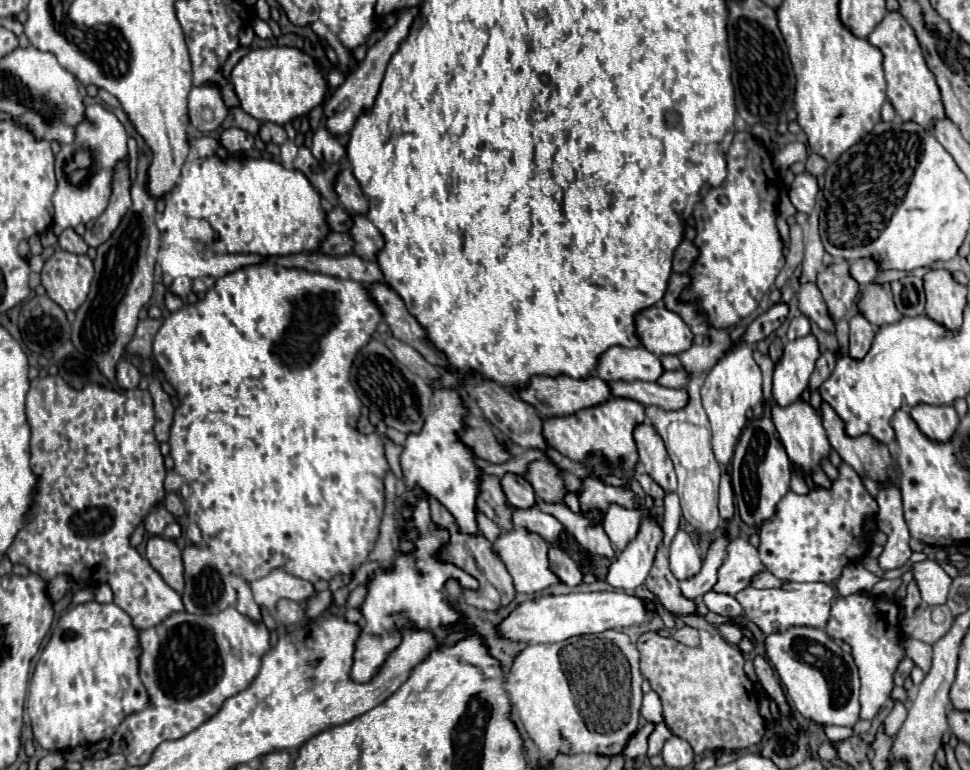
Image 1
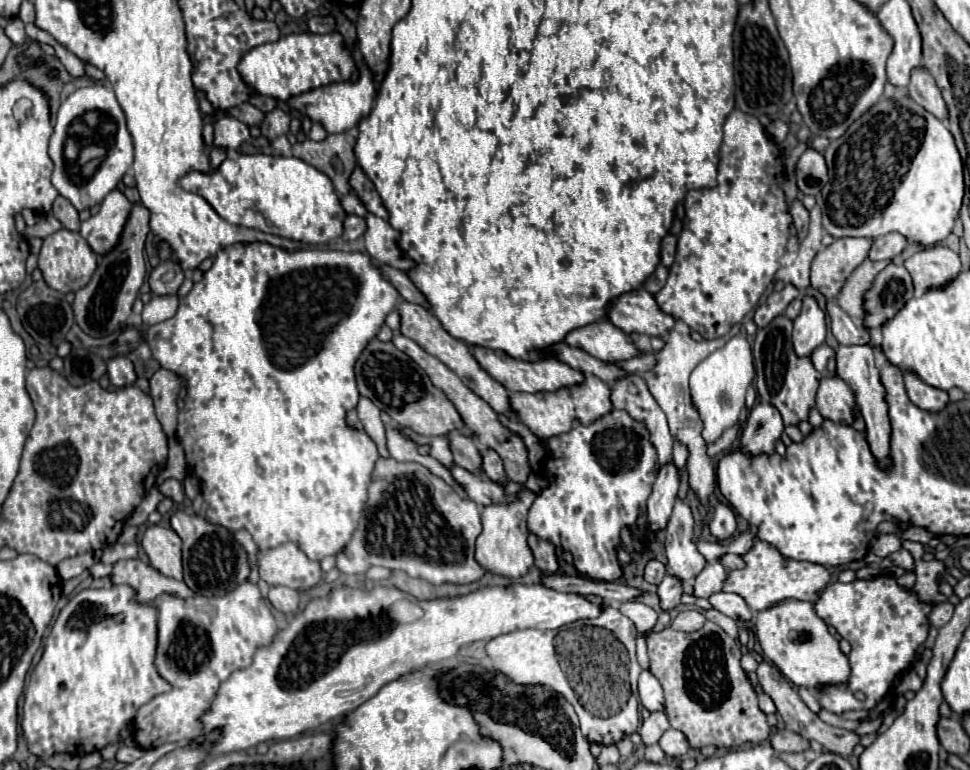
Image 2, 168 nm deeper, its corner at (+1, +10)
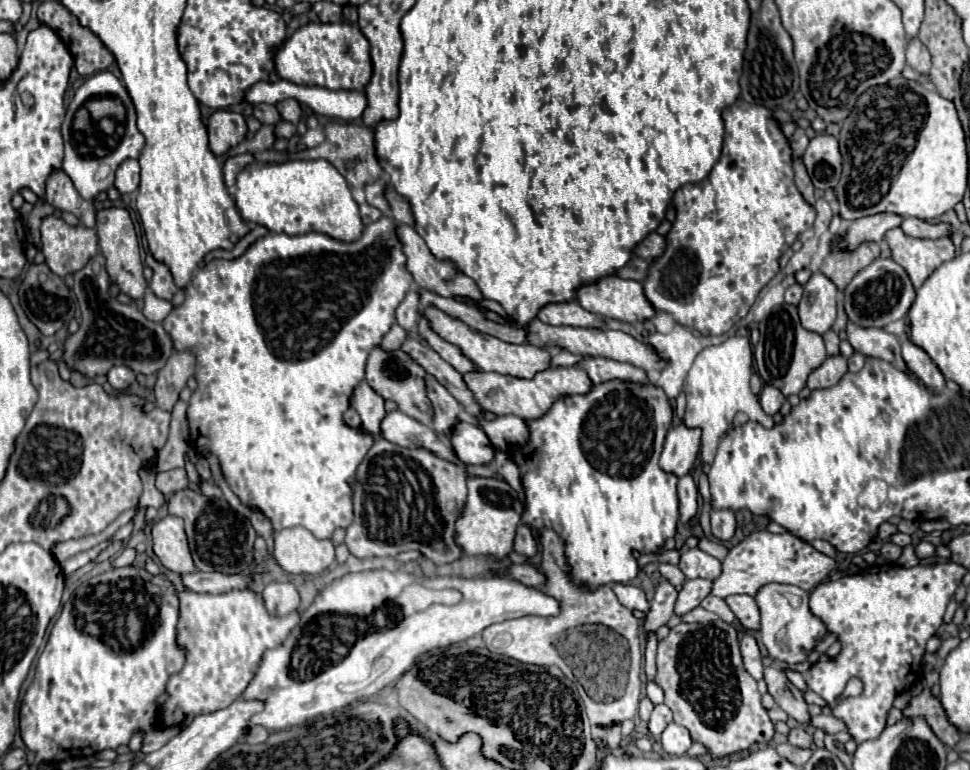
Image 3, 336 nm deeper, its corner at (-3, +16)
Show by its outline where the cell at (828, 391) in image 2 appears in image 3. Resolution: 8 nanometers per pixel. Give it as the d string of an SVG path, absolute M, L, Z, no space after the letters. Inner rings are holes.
M836 354L836 356L826 356L826 360L814 368L814 372L810 372L808 376L808 382L806 386L810 390L816 390L816 388L830 388L834 384L838 384L838 380L848 372L848 366L846 366L846 358L842 354Z

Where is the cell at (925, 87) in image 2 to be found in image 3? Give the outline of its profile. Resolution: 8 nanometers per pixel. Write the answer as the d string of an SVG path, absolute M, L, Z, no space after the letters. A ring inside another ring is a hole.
M918 38L908 40L906 60L918 74L926 74L930 70L930 52Z

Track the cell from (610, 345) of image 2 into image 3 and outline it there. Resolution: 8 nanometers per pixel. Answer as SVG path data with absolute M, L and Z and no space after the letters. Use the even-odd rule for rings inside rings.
M562 302L562 304L546 304L540 308L538 318L552 326L584 326L584 328L602 328L602 320L584 310L576 302Z

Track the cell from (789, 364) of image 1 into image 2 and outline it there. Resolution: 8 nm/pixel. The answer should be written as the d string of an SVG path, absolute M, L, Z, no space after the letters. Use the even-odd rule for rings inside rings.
M802 298L802 314L794 320L792 344L800 358L808 358L826 338L826 314L818 308L814 298Z

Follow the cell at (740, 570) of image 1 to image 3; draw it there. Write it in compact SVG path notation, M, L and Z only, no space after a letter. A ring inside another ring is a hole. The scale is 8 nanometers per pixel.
M702 578L686 580L682 590L678 592L674 614L676 616L684 616L686 612L690 612L696 606L700 606L700 602L710 594L710 590L712 590L712 582L710 580L702 580Z

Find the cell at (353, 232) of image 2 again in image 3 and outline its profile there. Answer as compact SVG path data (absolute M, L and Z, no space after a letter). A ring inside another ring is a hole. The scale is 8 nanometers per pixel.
M360 204L360 216L362 216L364 224L372 224L382 216L382 212L370 204Z

